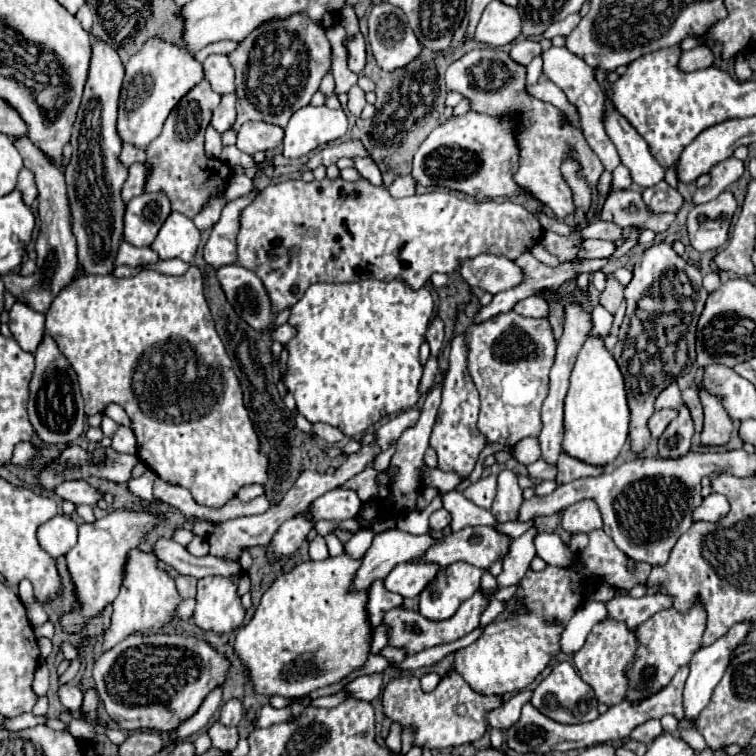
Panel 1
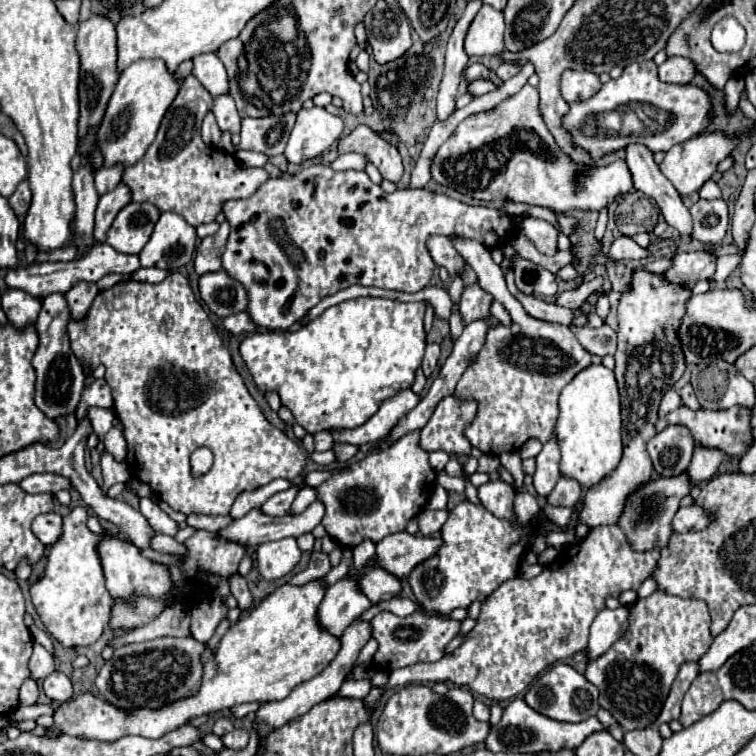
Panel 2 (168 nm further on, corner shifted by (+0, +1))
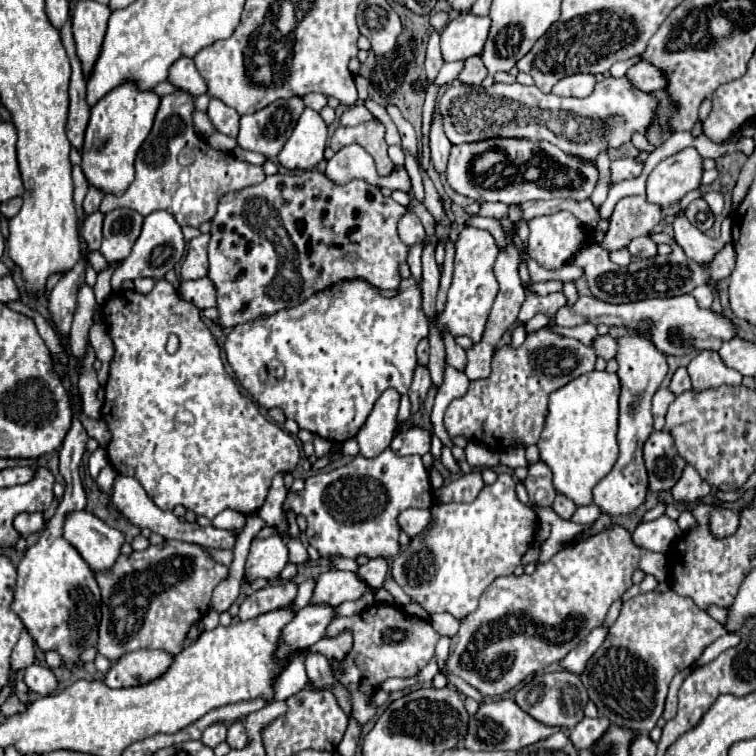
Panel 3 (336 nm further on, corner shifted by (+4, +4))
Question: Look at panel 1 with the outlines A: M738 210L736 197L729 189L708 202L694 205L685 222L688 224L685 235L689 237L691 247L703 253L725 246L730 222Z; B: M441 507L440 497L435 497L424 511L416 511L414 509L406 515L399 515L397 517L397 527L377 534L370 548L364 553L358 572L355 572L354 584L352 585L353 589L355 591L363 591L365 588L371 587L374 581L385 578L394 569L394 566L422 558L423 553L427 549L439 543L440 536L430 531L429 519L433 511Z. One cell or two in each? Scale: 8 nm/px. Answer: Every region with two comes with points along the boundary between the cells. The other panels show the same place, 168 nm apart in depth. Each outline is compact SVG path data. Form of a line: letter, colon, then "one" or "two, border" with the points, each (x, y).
A: one
B: two, border (396, 527), (415, 534), (429, 531)

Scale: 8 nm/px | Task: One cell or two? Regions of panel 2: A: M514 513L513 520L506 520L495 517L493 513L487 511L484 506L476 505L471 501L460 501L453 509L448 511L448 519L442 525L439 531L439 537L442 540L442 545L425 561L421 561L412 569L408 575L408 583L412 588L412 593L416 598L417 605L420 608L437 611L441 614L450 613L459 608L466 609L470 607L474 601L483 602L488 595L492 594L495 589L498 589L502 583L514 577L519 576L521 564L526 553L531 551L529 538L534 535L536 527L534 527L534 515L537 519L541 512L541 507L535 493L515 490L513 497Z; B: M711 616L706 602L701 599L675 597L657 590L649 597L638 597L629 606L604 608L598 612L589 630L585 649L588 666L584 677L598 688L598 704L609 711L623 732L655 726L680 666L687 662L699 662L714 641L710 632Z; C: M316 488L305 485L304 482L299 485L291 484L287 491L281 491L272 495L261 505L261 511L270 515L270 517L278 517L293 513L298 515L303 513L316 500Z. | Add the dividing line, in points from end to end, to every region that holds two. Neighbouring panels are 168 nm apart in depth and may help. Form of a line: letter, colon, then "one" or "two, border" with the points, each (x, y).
A: one
B: two, border (629, 606), (628, 625), (624, 633), (608, 650), (588, 662)
C: two, border (305, 485), (291, 501), (289, 506), (291, 512)

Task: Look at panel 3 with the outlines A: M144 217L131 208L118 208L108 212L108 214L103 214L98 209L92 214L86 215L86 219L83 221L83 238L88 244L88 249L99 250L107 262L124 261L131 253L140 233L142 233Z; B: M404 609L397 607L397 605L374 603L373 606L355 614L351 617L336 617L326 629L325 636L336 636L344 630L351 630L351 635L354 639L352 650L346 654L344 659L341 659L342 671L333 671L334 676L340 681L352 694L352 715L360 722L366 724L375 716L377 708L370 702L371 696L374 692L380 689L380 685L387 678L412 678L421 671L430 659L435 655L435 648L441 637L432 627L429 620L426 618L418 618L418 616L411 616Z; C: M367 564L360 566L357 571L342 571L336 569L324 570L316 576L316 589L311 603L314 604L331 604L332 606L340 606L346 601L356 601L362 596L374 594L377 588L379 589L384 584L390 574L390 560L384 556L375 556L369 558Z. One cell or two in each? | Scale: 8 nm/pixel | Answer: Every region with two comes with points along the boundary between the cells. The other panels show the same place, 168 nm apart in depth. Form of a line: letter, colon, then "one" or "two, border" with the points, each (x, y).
A: two, border (105, 214), (102, 232), (99, 249)
B: one
C: two, border (357, 571), (356, 573), (374, 590)

